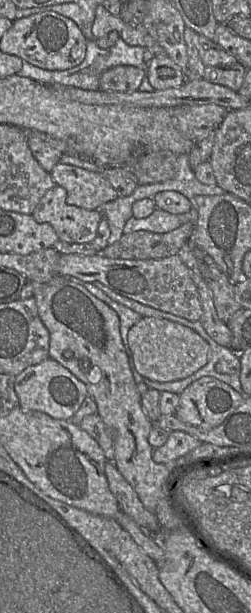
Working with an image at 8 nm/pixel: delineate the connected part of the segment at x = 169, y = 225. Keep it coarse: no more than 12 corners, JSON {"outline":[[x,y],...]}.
{"outline":[[194,207],[184,214],[156,208],[146,218],[131,217],[124,234],[140,230],[170,232],[183,223],[196,224]]}

